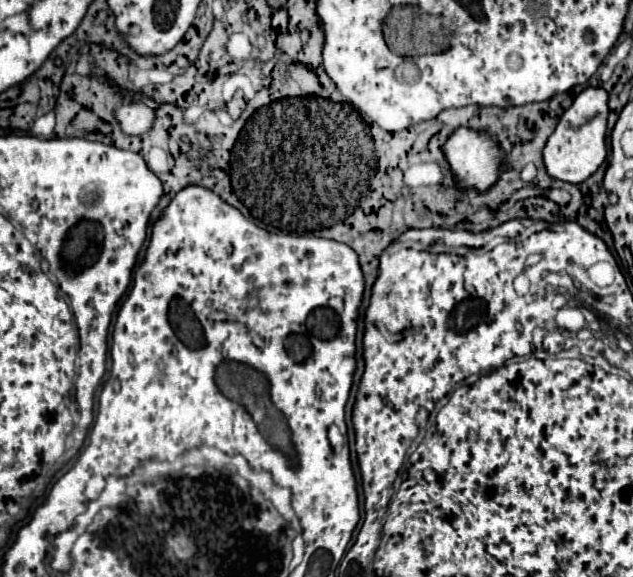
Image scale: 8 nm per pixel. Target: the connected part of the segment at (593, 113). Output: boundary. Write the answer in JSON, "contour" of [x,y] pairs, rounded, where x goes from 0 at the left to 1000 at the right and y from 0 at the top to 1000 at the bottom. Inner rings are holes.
{"contour":[[[924,151],[905,175],[905,182],[886,199],[877,231],[867,237],[858,276],[864,300],[877,310],[896,314],[896,317],[918,317],[927,307],[934,307],[943,289],[956,279],[959,251],[956,251],[956,231],[959,231],[959,158],[953,151]]]}

